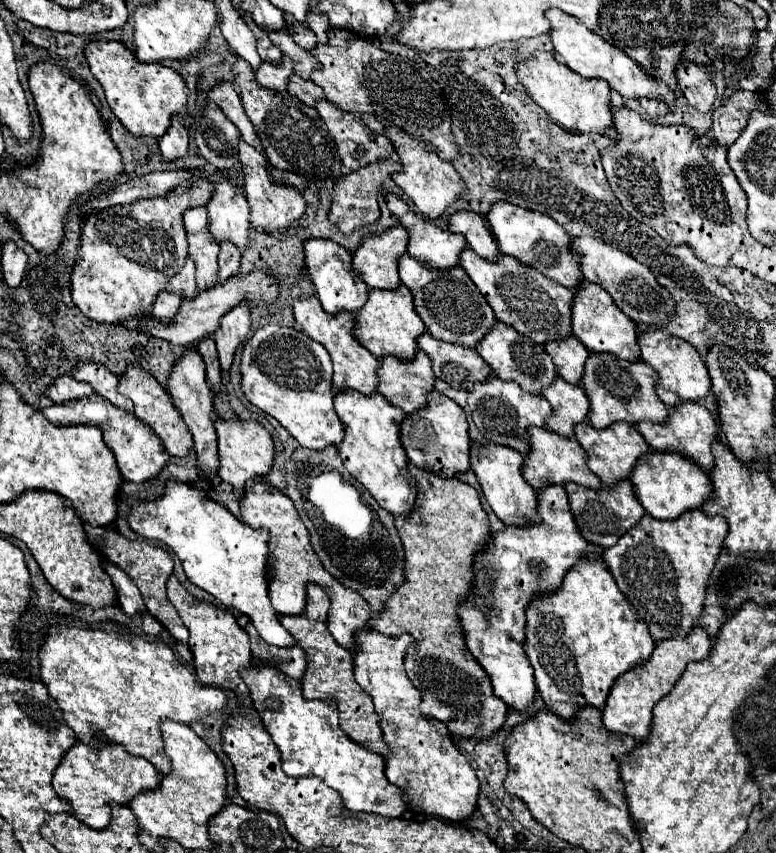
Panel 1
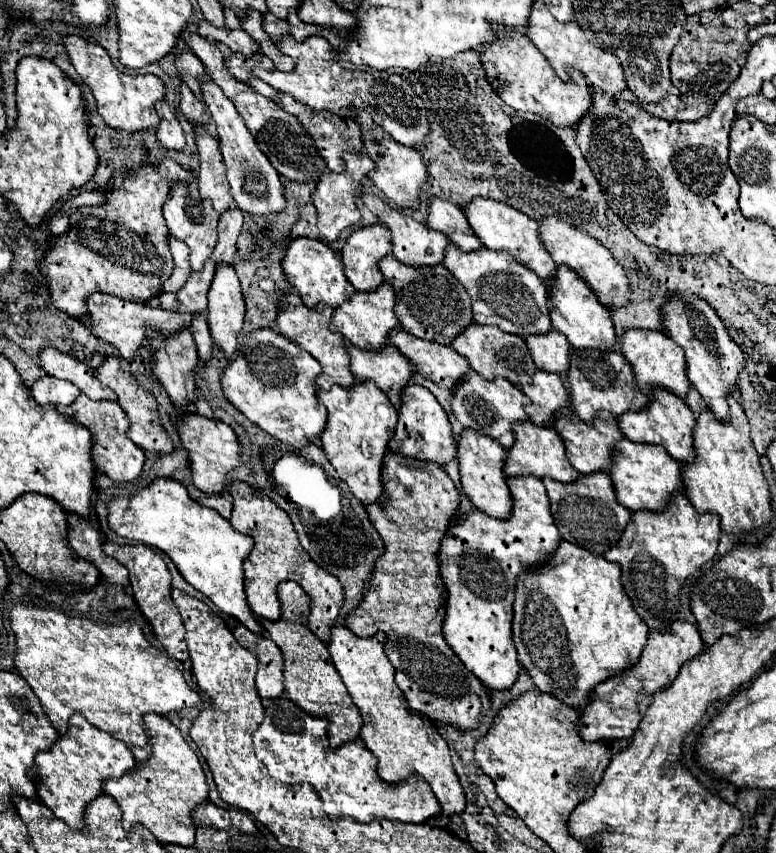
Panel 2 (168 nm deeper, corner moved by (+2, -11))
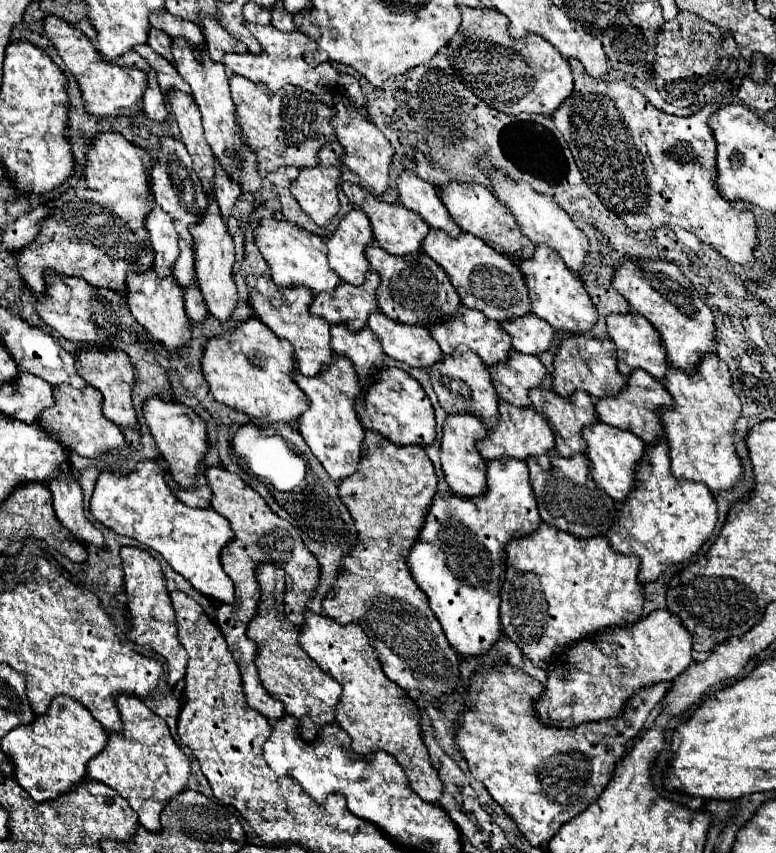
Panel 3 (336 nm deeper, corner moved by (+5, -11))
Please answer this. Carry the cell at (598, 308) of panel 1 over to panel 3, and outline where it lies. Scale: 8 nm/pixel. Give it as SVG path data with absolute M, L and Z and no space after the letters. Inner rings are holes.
M536 248L534 256L528 260L518 262L522 274L526 276L528 282L528 292L530 292L530 302L532 302L532 312L546 320L552 328L560 332L574 332L574 334L588 334L596 320L596 308L578 276L574 276L566 264L562 264L560 256L552 252L552 248Z

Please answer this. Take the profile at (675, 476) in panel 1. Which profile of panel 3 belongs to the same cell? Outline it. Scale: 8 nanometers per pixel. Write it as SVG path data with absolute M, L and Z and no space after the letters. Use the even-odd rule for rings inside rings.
M596 422L582 430L582 436L588 444L586 456L592 462L592 478L594 482L616 502L624 502L632 490L636 490L636 470L646 456L646 444L632 432L606 426Z

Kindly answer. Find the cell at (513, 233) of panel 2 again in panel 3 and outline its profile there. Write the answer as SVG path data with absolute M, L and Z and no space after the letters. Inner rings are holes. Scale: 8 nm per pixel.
M452 182L446 188L440 188L440 198L442 198L444 206L448 208L450 216L454 218L454 222L464 232L482 238L490 248L498 250L500 254L504 254L512 260L524 260L534 254L534 244L530 244L530 240L526 240L526 236L522 236L518 224L514 222L512 212L508 208L504 208L502 202L498 202L498 198L484 186L478 186L474 182L472 184Z

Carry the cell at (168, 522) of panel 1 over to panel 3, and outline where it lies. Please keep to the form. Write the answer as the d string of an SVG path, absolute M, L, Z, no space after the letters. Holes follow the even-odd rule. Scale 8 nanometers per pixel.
M140 462L136 472L124 478L102 472L90 500L90 512L98 522L116 534L134 538L160 552L166 562L200 594L220 604L236 602L234 584L220 562L222 548L234 540L230 522L210 508L202 510L182 504L166 484L164 470L158 462Z

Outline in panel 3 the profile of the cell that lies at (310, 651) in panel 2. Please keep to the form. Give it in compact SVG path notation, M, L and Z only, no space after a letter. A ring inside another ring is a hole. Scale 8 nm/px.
M266 564L258 568L256 576L262 586L262 602L258 608L258 616L250 620L246 634L258 644L260 650L256 658L260 680L264 688L284 704L284 710L288 714L294 714L302 720L302 736L304 740L312 742L318 736L318 728L334 724L334 712L342 696L342 686L330 674L326 674L298 644L300 630L284 614L286 582L282 568Z

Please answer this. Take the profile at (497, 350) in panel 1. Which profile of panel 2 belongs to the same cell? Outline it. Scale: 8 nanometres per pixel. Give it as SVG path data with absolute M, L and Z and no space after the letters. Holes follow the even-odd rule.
M469 324L461 334L457 334L457 338L451 342L451 348L461 354L463 358L467 358L469 366L481 374L483 378L491 380L495 376L501 376L509 382L517 384L529 384L531 376L535 372L535 364L533 358L529 354L529 348L525 344L523 338L515 336L515 334L507 334L497 326L483 326L483 324Z

